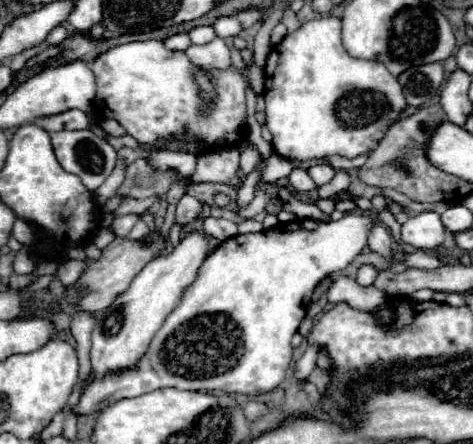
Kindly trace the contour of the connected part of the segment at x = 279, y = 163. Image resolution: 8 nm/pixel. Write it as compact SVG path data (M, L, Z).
M272 155L272 157L268 159L268 165L266 165L266 171L264 171L262 179L276 183L278 179L288 177L294 169L296 169L296 163L294 163L294 161L286 159L286 157L280 157L280 155Z

